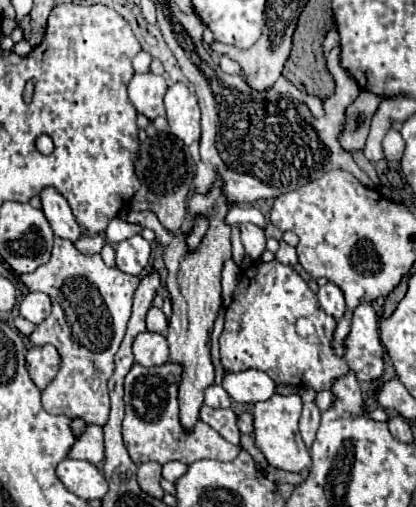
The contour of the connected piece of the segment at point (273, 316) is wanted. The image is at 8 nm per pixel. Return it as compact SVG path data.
M278 260L256 262L244 270L238 286L242 290L236 292L232 306L226 310L226 328L220 336L224 370L258 368L276 384L314 388L316 392L330 390L336 378L350 372L344 358L332 350L336 320L328 314L322 316L316 294L292 266L284 266Z

